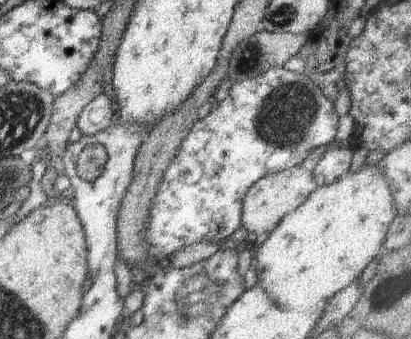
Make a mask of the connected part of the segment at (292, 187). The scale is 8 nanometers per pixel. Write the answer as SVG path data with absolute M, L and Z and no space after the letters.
M300 166L262 177L250 187L244 197L242 226L256 236L262 233L270 234L288 213L296 211L306 199L309 199L317 187L313 173Z

